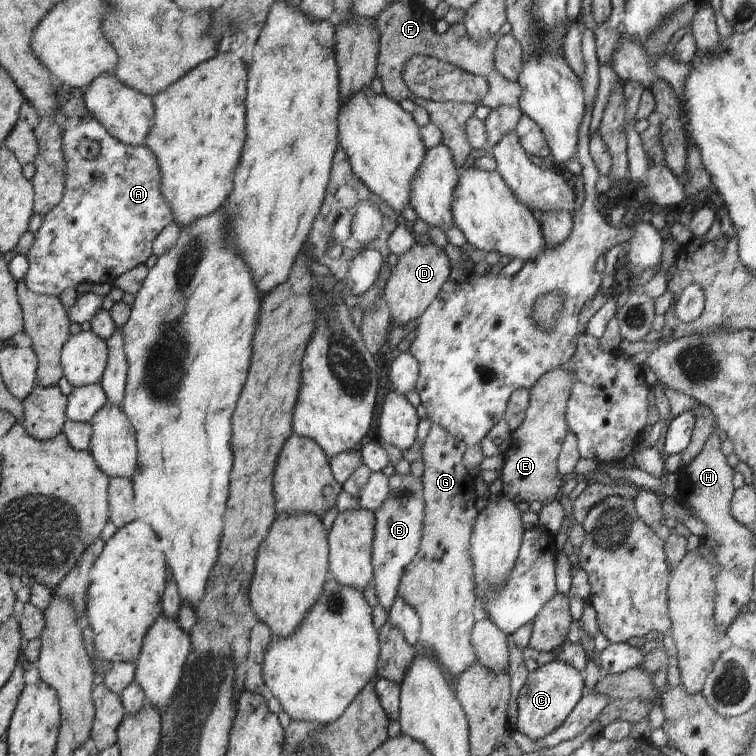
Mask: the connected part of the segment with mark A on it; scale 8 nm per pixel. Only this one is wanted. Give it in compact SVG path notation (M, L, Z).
M93 117L70 118L64 125L62 146L66 160L64 196L60 204L44 216L42 226L34 233L34 243L26 254L30 268L23 279L31 292L54 297L59 297L68 289L76 289L84 282L112 286L116 278L146 263L153 254L152 246L158 234L174 222L170 204L162 195L160 166L148 146L130 146L119 142Z

